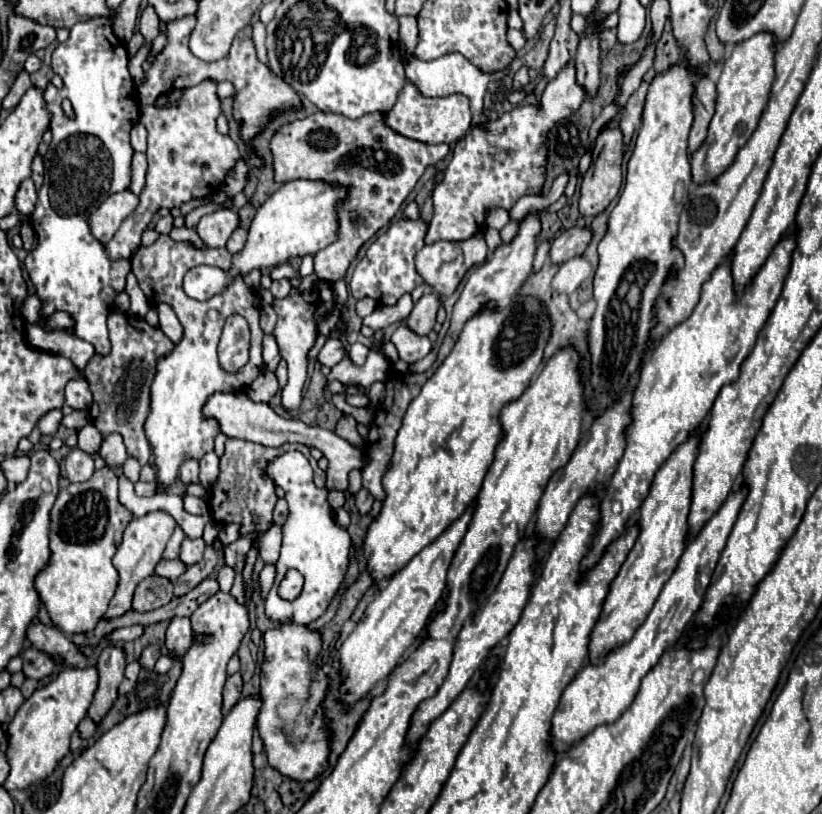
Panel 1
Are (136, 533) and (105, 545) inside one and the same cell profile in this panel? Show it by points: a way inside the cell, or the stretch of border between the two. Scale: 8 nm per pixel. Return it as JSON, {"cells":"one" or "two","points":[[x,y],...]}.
{"cells":"two","points":[[111,600],[119,583],[119,573],[112,563],[112,559],[117,548],[121,545],[124,531],[134,517]]}

